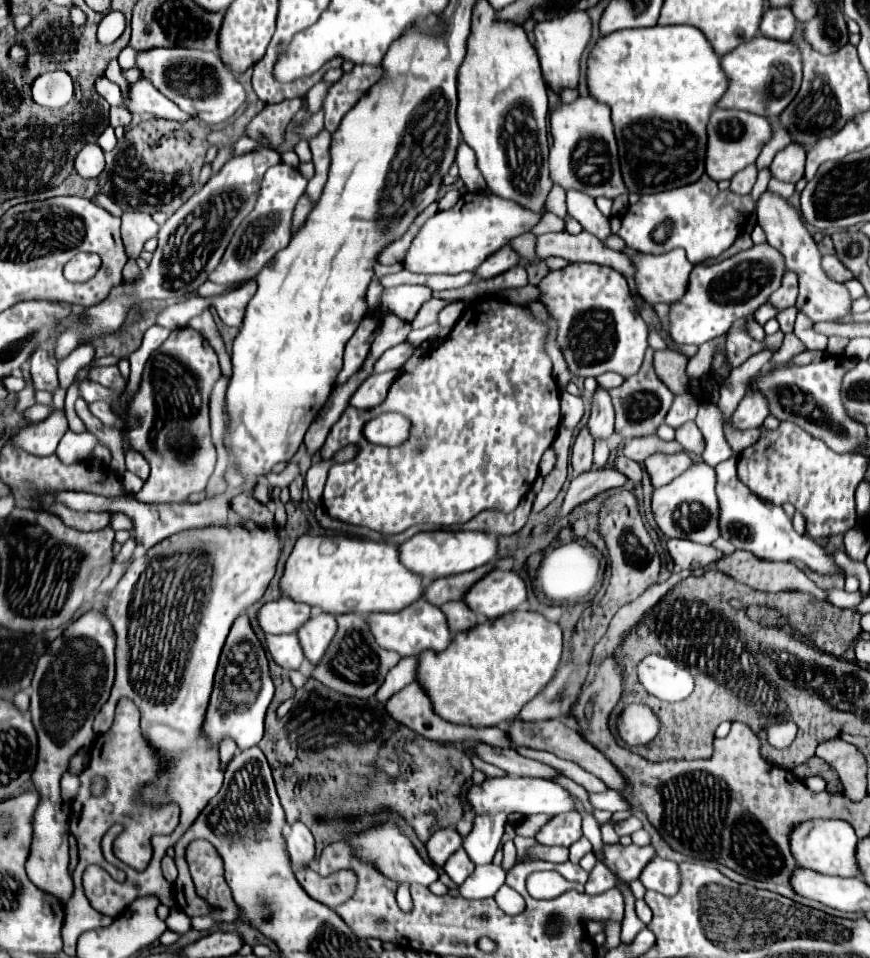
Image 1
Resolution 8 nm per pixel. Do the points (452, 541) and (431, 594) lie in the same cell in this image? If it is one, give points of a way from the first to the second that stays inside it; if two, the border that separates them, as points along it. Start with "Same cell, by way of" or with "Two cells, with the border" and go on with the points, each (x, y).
Two cells, with the border (425, 582), (437, 580), (437, 578), (444, 578), (447, 576), (454, 576), (457, 574), (470, 572), (471, 570), (476, 570), (478, 567), (491, 564)

